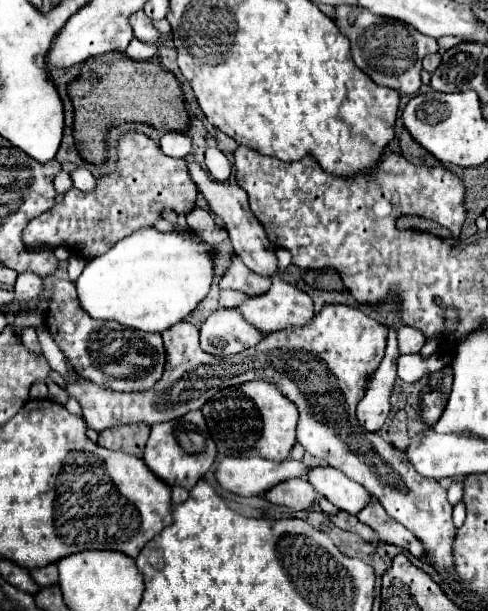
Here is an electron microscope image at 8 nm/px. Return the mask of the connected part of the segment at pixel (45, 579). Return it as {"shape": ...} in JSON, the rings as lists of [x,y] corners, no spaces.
{"shape":[[[56,565],[32,569],[30,575],[32,575],[32,579],[36,579],[36,583],[40,587],[50,587],[50,585],[56,585],[58,583],[58,567]]]}

